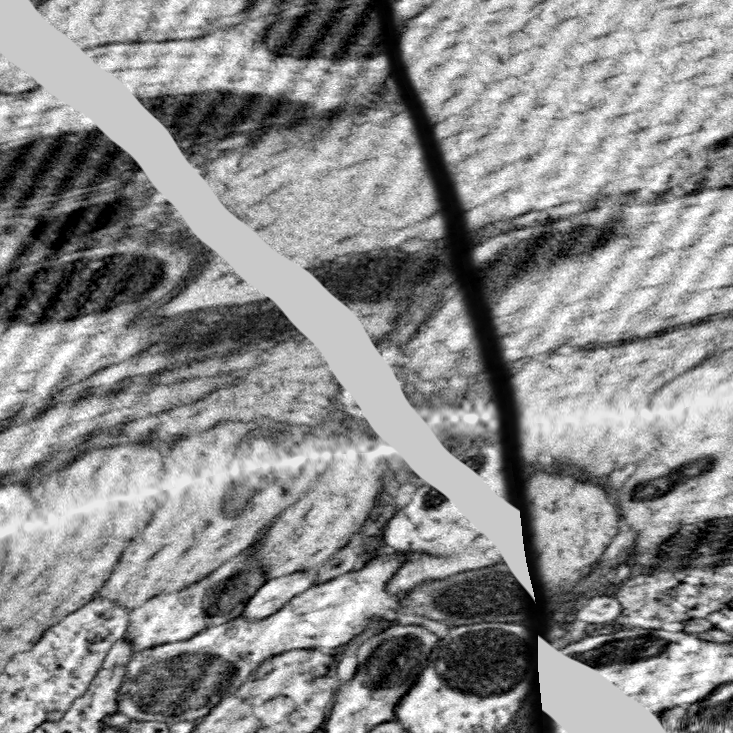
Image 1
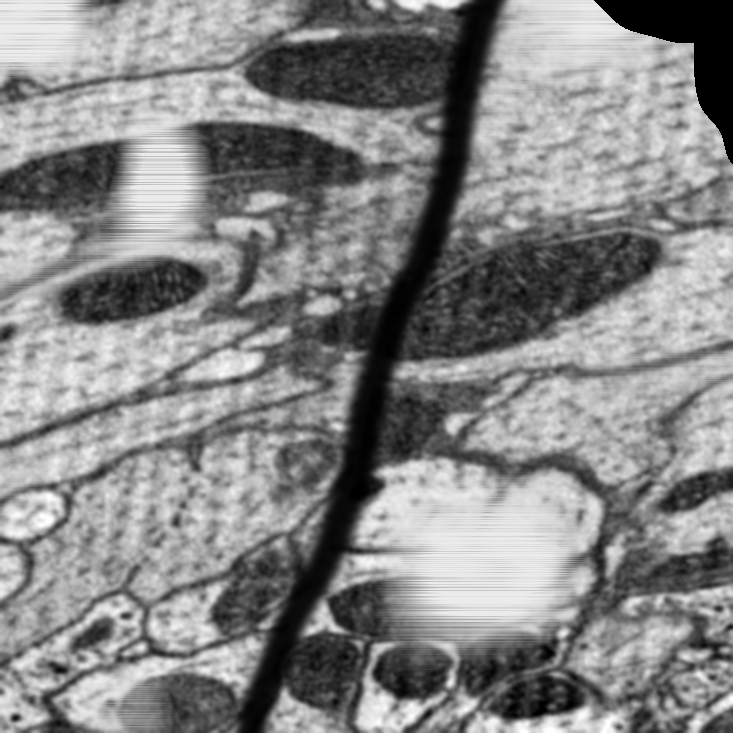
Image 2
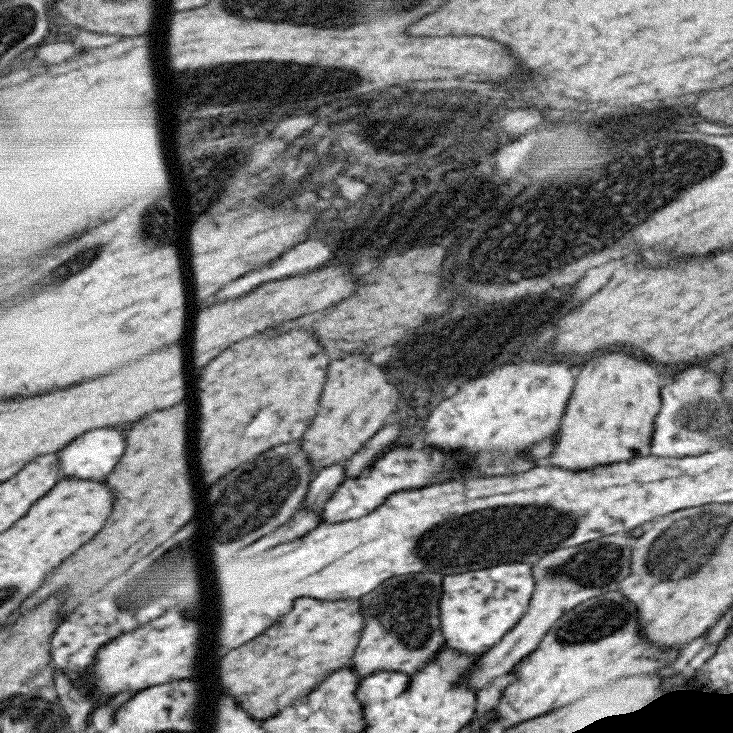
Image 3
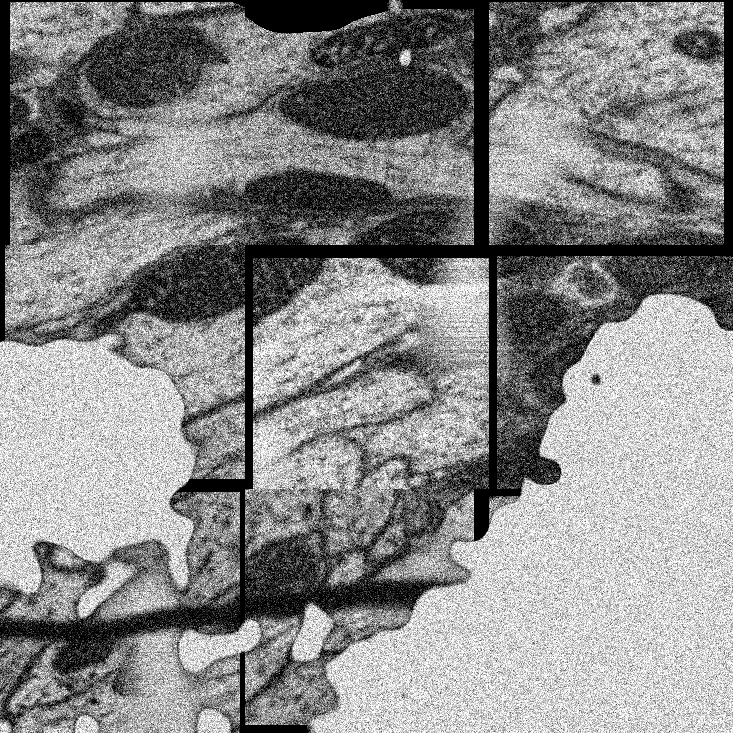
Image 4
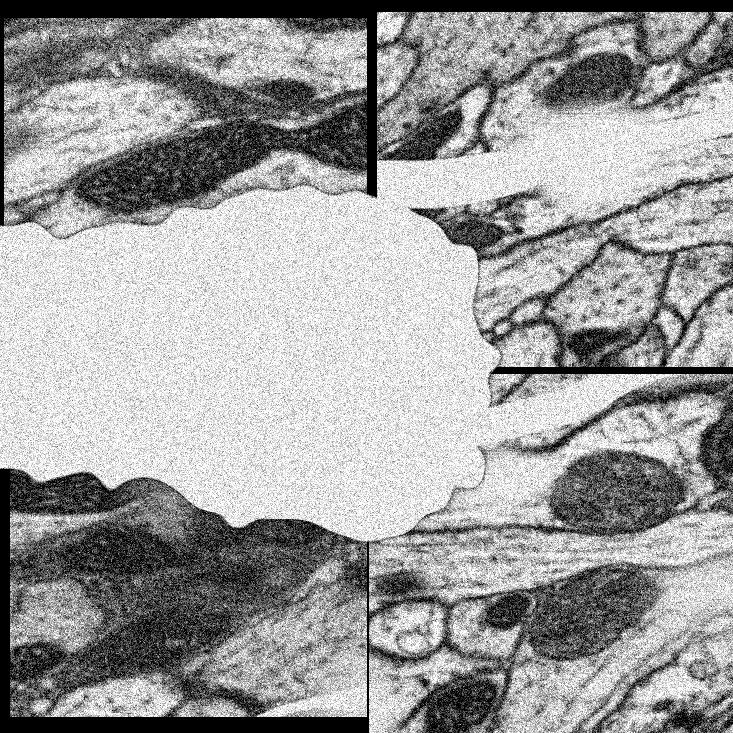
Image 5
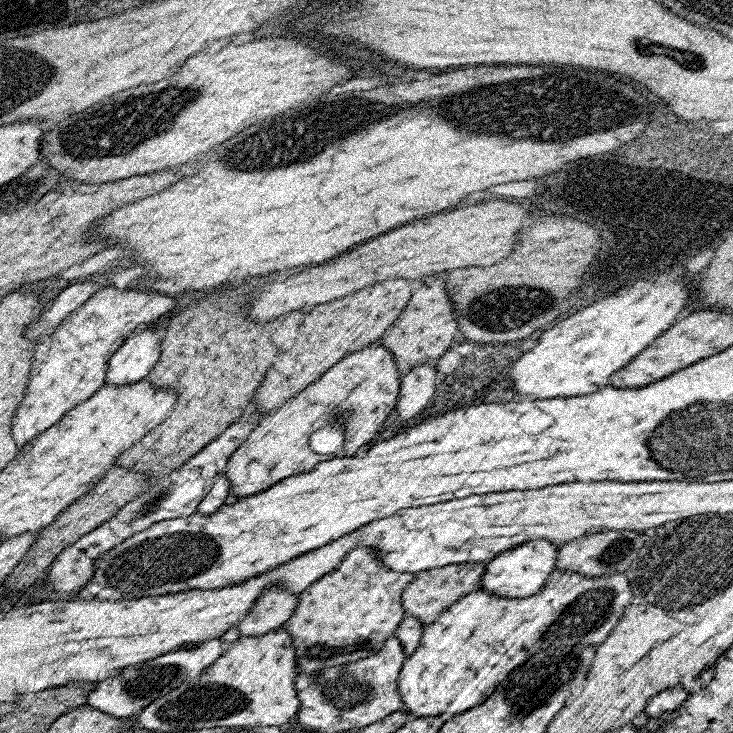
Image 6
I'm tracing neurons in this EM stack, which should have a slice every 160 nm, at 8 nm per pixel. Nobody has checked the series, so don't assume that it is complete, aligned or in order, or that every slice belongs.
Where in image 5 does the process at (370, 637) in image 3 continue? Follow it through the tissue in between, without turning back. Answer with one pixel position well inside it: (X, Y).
(695, 274)

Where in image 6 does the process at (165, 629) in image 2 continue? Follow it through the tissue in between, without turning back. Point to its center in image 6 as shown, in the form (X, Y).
(355, 396)

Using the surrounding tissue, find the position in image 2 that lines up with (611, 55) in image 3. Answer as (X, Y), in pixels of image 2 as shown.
(587, 141)

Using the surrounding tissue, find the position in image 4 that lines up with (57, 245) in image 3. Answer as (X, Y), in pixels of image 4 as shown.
(49, 324)

